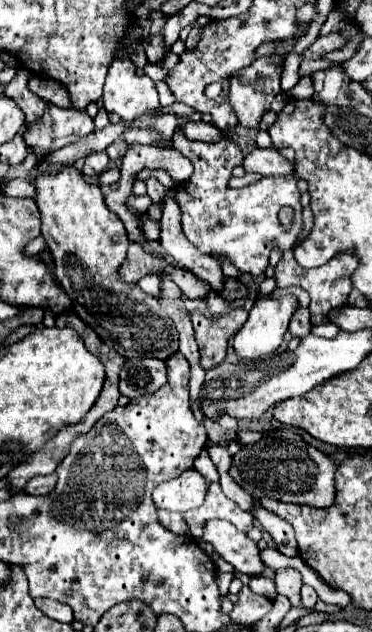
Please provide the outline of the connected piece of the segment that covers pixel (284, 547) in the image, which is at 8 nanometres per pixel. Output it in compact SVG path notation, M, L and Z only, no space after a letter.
M257 506L255 510L255 518L259 520L259 524L271 534L271 538L277 542L277 548L285 554L285 556L297 556L297 542L295 542L295 534L289 522L285 522L283 518L263 510L261 506Z

